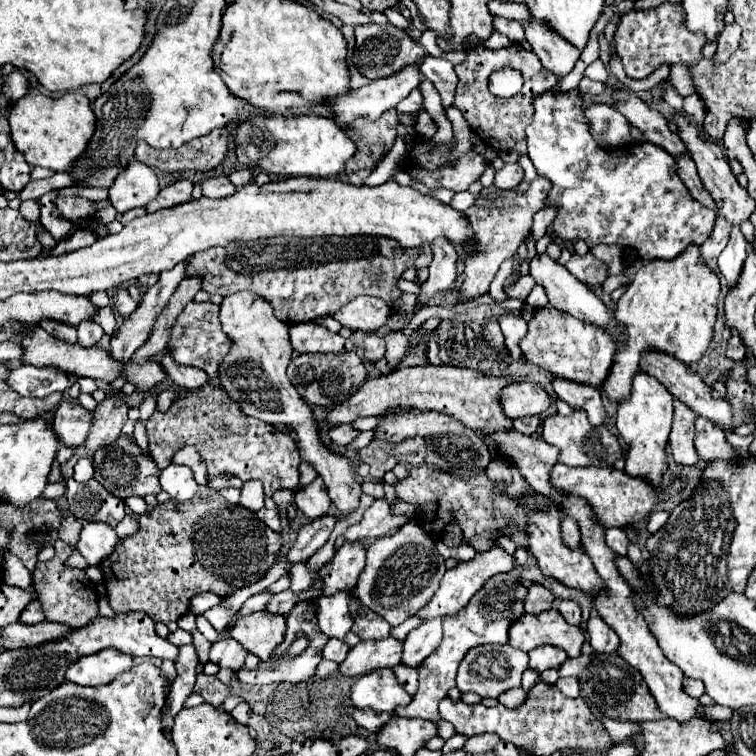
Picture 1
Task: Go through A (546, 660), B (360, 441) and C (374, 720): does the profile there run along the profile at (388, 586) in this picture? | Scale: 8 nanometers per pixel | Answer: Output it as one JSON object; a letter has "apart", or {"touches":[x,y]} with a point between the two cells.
{"A":"apart","B":"apart","C":"apart"}

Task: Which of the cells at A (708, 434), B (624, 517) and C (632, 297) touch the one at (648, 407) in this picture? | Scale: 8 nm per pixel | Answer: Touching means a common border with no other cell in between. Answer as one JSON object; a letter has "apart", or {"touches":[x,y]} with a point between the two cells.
{"A":"apart","B":{"touches":[639,477]},"C":{"touches":[631,388]}}

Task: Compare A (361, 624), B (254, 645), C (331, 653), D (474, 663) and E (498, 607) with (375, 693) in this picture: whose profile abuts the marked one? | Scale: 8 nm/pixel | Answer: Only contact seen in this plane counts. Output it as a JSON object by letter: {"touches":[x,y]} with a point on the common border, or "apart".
{"A":"apart","B":"apart","C":"apart","D":"apart","E":{"touches":[402,705]}}

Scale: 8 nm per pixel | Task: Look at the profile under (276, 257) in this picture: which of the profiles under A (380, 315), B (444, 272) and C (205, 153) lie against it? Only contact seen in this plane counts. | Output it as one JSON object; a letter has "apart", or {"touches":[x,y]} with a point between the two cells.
{"A":{"touches":[366,296]},"B":{"touches":[432,256]},"C":"apart"}

